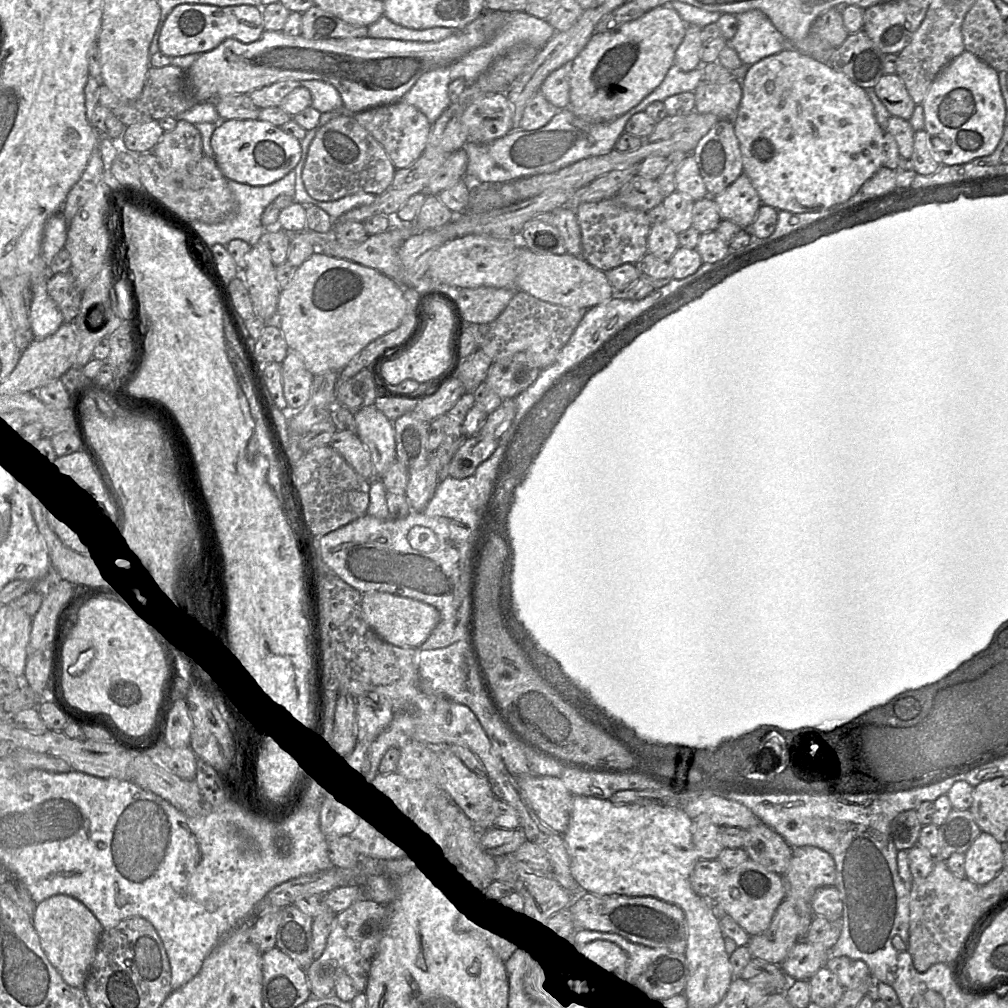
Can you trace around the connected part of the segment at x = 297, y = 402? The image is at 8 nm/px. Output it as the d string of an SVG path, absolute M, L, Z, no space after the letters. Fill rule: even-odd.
M290 351L282 365L282 382L288 412L300 410L309 400L314 375L307 369L303 359Z

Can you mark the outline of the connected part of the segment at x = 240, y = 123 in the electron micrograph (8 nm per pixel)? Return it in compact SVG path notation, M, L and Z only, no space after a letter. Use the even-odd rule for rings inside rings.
M219 120L211 137L214 160L227 180L250 186L272 184L298 164L300 141L281 128L261 120Z

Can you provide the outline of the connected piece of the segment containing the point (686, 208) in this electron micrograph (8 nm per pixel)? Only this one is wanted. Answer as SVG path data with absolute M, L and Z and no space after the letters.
M674 191L665 197L662 204L666 215L664 222L676 234L692 226L695 201L679 191Z

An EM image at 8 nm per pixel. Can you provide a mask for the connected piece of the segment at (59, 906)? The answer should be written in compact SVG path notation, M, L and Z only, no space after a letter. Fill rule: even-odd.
M57 894L36 905L32 923L44 953L63 980L72 987L83 988L96 956L98 941L104 930L97 918L78 899Z

